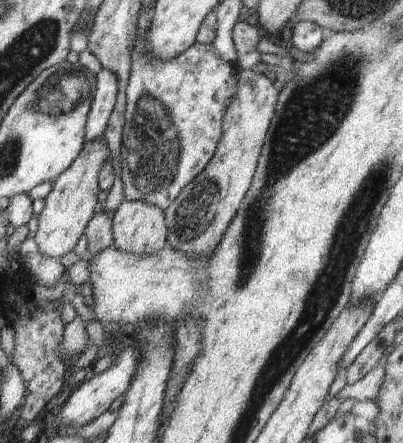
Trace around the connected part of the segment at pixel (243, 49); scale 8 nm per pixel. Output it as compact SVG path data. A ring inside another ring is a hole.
M247 22L236 23L232 31L233 42L237 51L236 66L242 69L252 69L261 63L261 53L257 51L257 44L261 41L261 32Z

